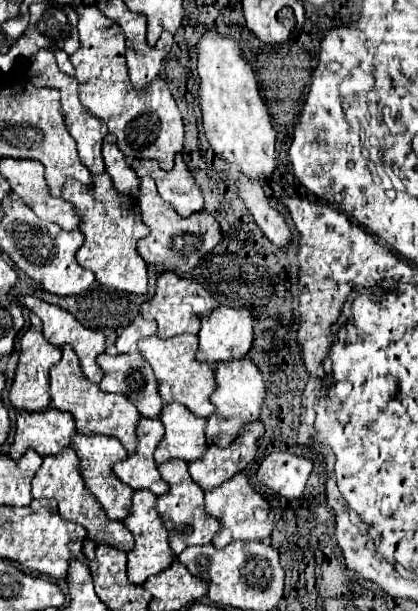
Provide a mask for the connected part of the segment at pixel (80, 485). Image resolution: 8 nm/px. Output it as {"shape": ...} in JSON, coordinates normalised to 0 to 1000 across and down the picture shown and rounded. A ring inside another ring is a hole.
{"shape":[[[153,735],[153,741],[139,741],[134,748],[105,748],[105,758],[77,787],[77,813],[81,817],[100,817],[100,813],[134,817],[144,846],[167,849],[167,853],[196,859],[201,866],[211,866],[211,882],[292,899],[292,902],[316,902],[316,895],[321,895],[316,872],[301,866],[297,856],[258,849],[249,833],[239,830],[239,820],[206,800],[196,774],[191,774],[191,755],[187,755],[177,735]]]}

